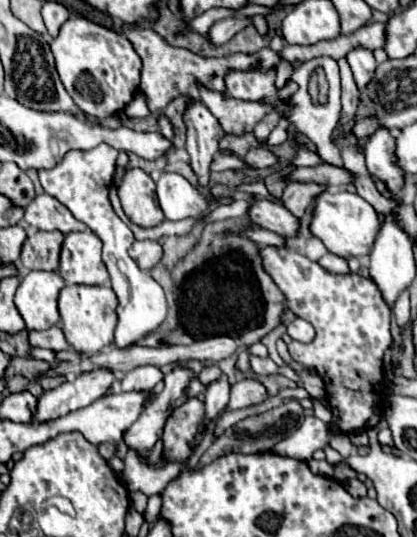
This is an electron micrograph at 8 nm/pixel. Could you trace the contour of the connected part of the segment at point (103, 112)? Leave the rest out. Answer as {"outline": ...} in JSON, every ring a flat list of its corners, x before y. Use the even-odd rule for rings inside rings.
{"outline":[[69,18,63,24,59,36,51,42,51,52,55,56,57,72,65,90,69,92,73,102,89,116,109,118,119,114,139,90,141,58,133,50,131,42,125,36,87,18]]}

